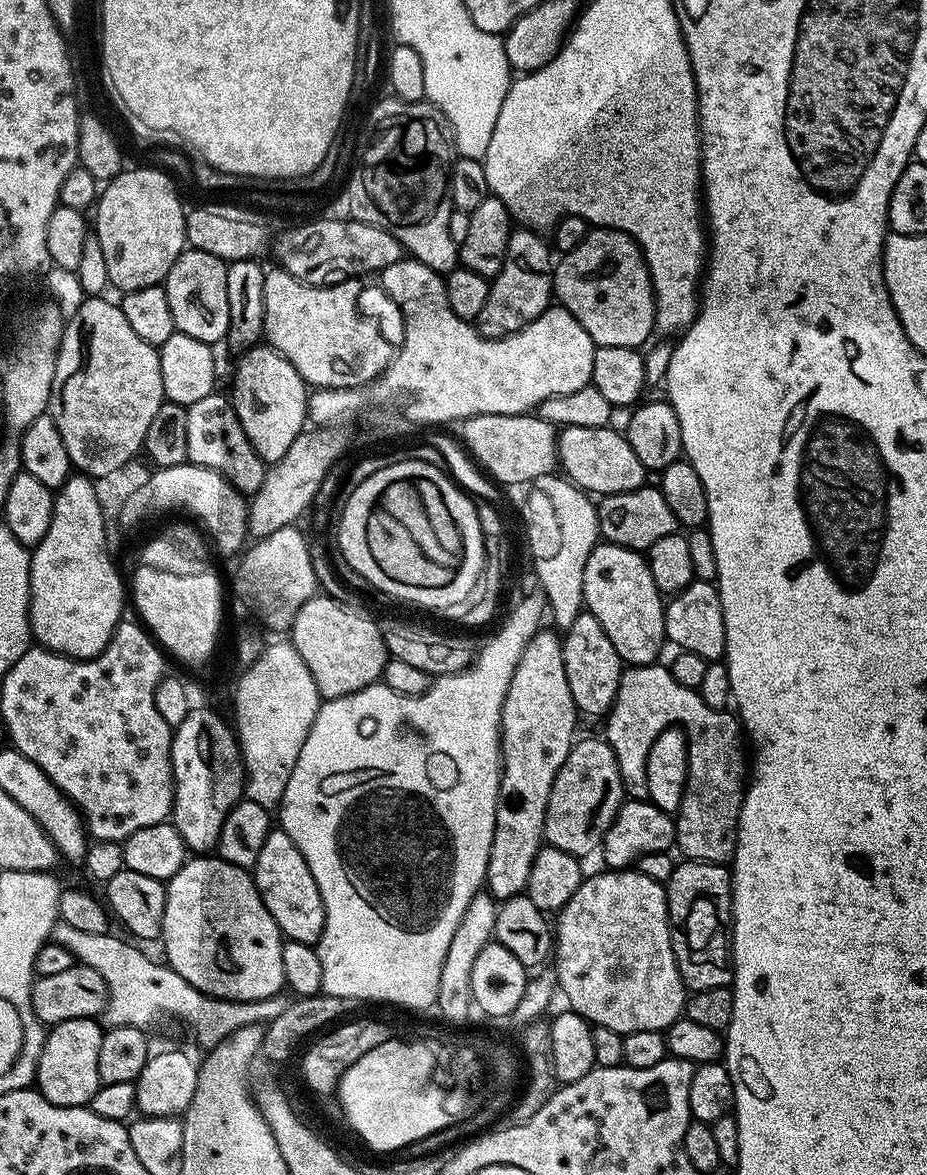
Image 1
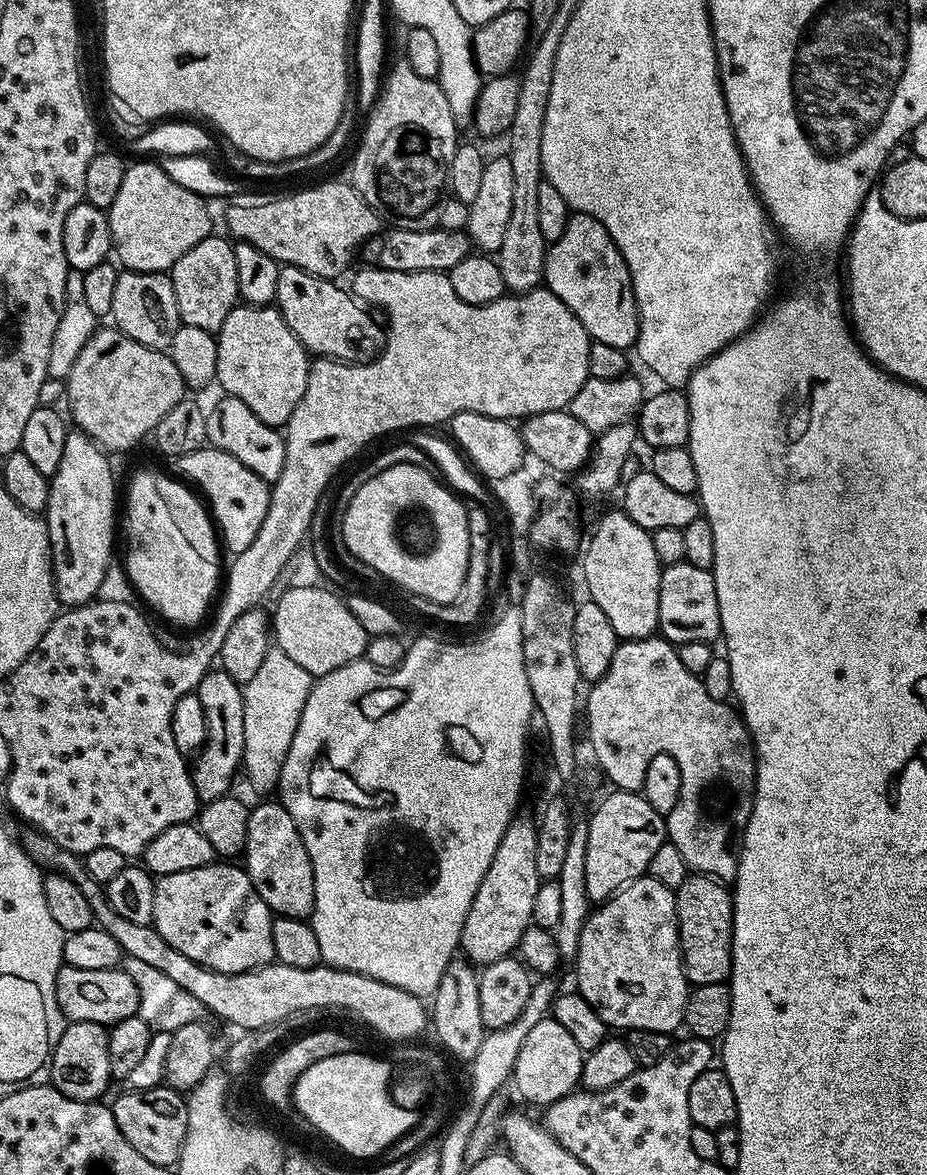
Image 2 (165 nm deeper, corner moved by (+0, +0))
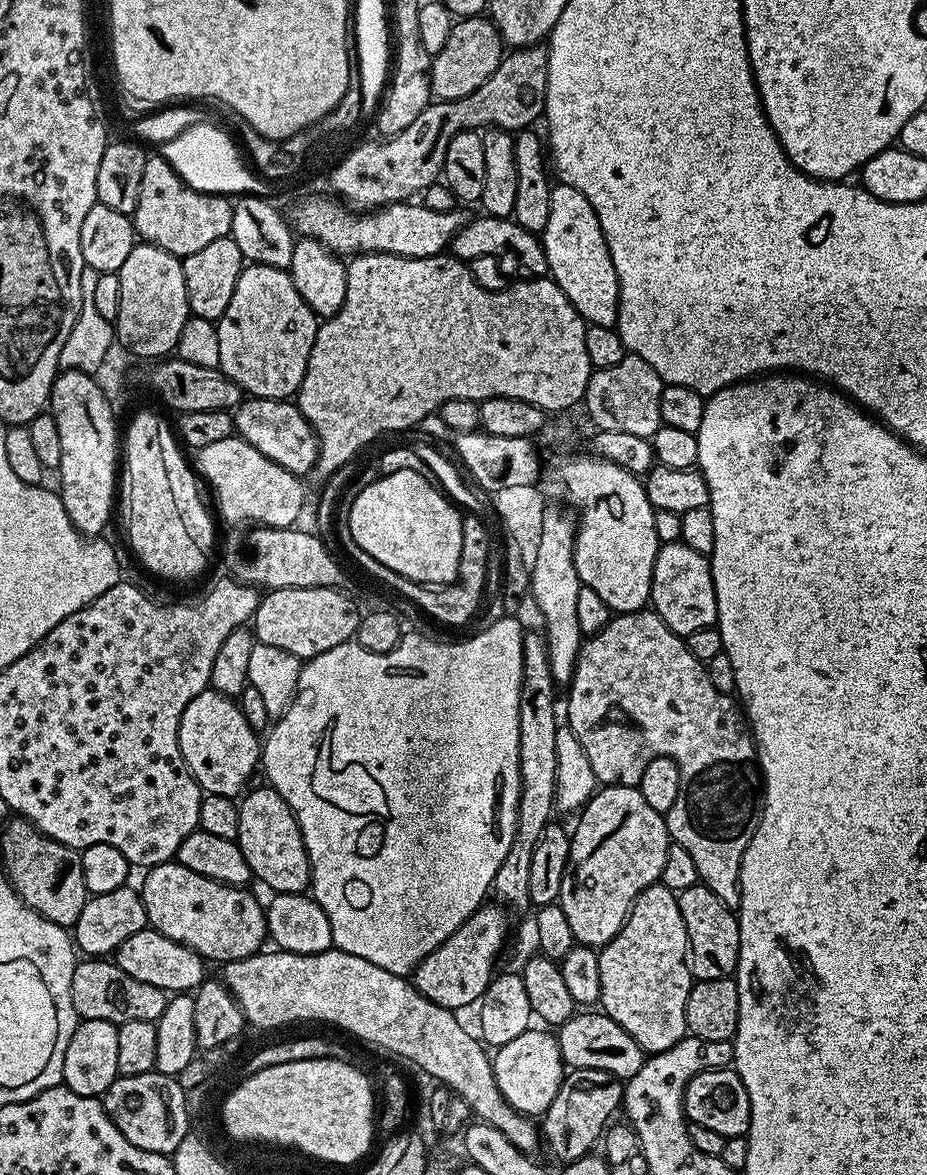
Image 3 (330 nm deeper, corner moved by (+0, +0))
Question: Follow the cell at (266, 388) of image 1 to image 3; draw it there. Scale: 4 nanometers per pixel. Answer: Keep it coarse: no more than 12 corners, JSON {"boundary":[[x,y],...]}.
{"boundary":[[245,263],[215,321],[219,369],[299,393],[318,317],[287,270]]}

